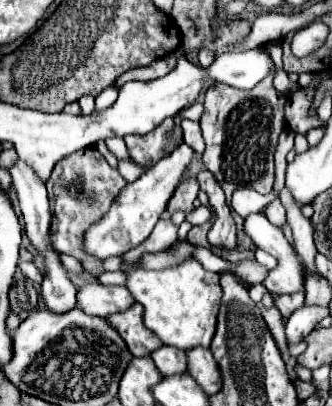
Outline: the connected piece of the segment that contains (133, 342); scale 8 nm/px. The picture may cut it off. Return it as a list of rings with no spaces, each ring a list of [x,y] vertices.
[[[132,304],[124,312],[110,314],[106,322],[122,336],[126,346],[134,356],[150,356],[154,348],[160,348],[162,342],[154,332],[150,332],[142,322],[142,304]]]

